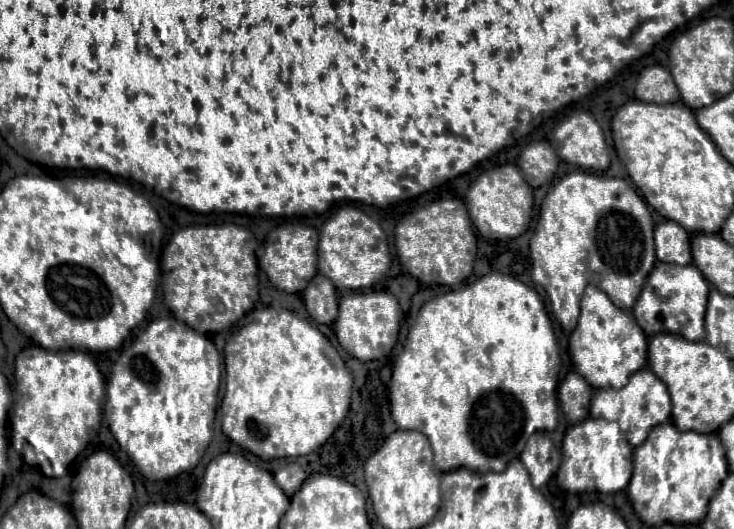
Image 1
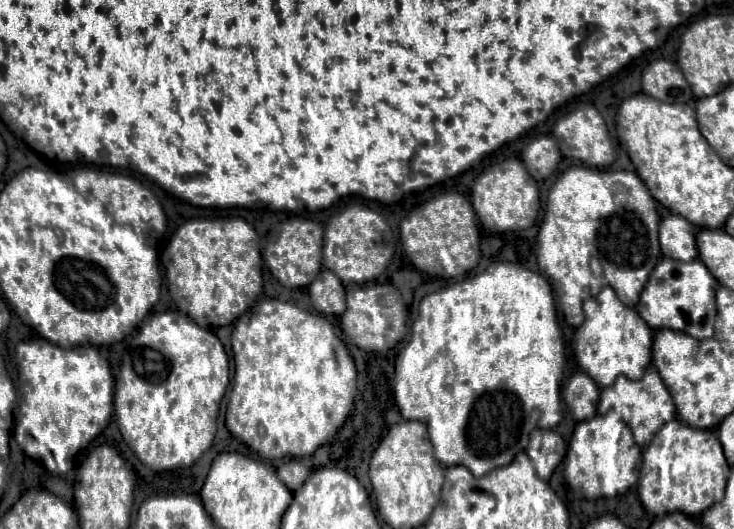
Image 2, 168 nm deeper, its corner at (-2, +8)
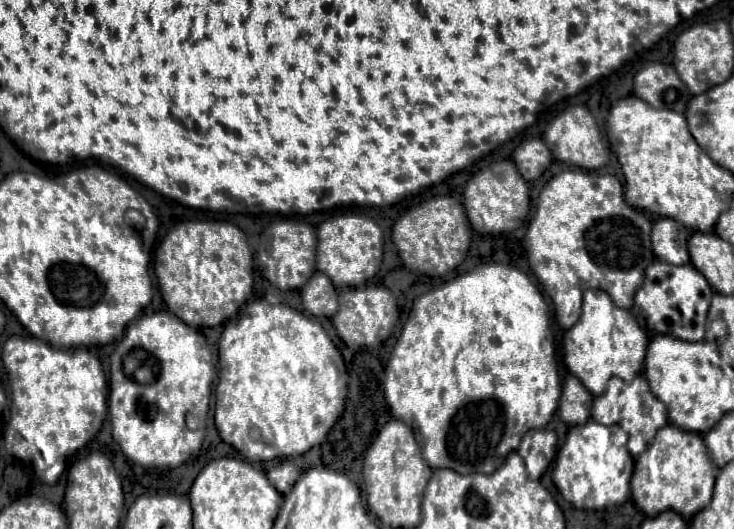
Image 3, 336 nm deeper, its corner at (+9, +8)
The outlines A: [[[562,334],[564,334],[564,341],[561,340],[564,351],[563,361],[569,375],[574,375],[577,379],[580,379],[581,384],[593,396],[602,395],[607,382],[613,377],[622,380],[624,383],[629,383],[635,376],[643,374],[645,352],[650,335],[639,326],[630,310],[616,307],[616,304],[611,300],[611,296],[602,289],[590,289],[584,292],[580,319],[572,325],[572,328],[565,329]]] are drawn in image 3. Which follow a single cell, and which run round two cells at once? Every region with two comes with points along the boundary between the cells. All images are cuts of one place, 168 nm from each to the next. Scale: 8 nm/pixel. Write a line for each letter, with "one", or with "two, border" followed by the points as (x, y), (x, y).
A: one

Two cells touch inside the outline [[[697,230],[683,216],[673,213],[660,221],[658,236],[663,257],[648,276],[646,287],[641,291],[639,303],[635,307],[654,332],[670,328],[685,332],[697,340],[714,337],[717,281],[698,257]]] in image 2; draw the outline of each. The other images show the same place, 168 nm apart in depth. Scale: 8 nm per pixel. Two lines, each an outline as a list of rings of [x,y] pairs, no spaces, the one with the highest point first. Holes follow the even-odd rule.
[[[677,214],[661,219],[658,236],[662,255],[682,262],[695,260],[698,257],[697,230],[694,224]]]
[[[662,257],[648,276],[646,287],[641,291],[635,309],[656,332],[670,328],[685,332],[697,340],[714,337],[717,281],[699,257],[691,262],[682,262]]]

